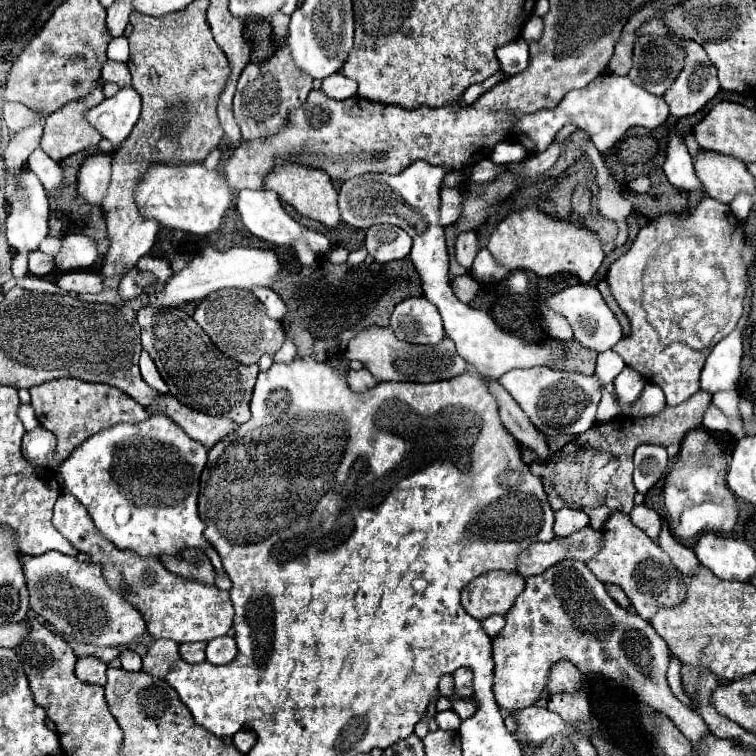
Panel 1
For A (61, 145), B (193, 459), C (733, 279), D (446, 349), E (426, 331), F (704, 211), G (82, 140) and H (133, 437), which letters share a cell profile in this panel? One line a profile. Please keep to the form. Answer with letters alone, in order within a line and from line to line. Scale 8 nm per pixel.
A G
B H
C F
D
E

